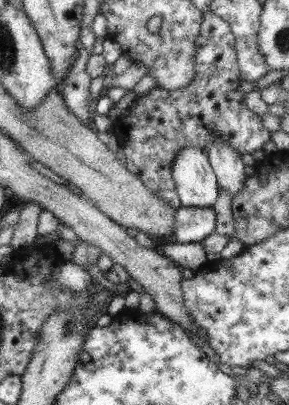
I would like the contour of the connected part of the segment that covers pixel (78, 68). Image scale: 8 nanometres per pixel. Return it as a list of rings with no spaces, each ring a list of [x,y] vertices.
[[[84,47],[78,51],[78,57],[62,81],[60,95],[64,97],[70,113],[74,113],[82,123],[90,125],[90,115],[92,115],[92,103],[88,103],[88,89],[90,89],[90,77],[86,73],[86,63],[92,57],[92,51],[86,51]]]

